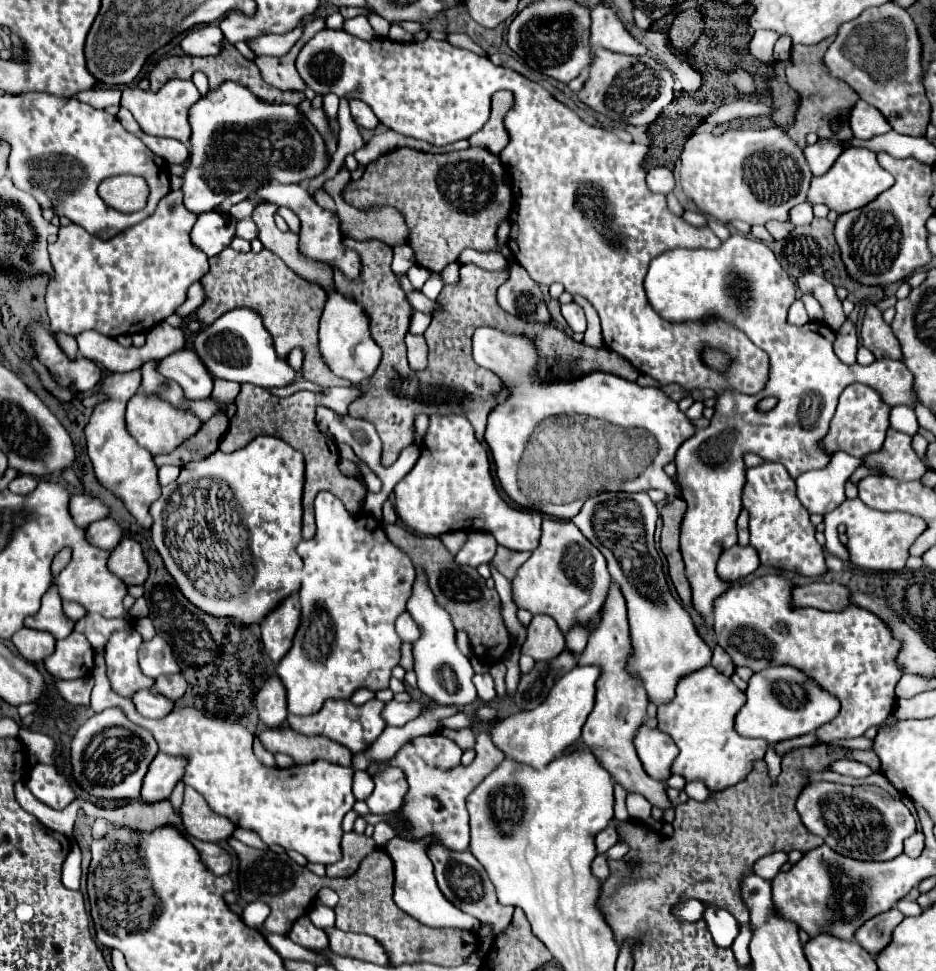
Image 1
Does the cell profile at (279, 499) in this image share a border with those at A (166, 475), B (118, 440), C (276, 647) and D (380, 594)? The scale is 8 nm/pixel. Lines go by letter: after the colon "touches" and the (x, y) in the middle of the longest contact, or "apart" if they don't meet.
A: touches (172, 480)
B: touches (150, 508)
C: touches (277, 605)
D: touches (302, 565)

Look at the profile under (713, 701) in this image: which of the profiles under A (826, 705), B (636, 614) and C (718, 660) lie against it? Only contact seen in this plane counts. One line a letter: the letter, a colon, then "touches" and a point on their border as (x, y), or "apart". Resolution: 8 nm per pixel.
A: touches (738, 732)
B: touches (678, 684)
C: touches (719, 671)

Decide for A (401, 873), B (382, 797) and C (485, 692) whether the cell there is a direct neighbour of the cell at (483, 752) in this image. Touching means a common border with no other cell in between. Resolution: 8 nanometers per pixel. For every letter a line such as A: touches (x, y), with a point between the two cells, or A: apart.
A: touches (414, 840)
B: touches (405, 780)
C: apart

